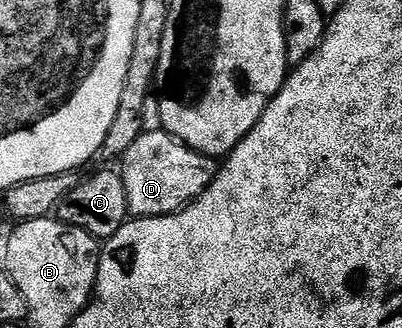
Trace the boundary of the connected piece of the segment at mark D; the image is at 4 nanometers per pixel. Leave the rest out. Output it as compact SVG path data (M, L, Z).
M164 129L145 132L119 160L119 174L123 189L127 191L130 216L150 219L181 210L186 203L199 198L207 185L211 185L218 166L216 158L186 147Z

